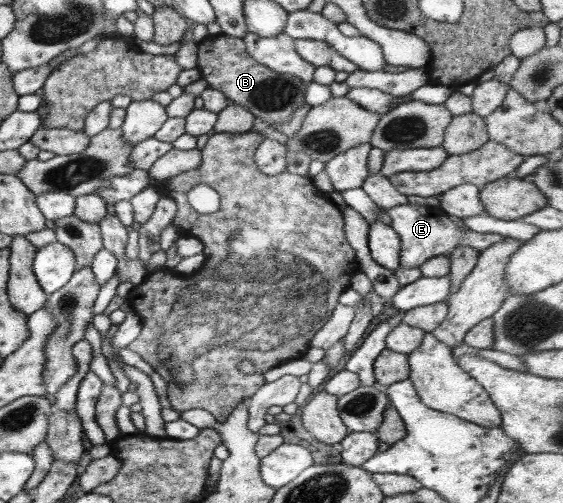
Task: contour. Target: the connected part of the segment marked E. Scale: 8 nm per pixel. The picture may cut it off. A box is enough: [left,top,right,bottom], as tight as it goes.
[385,203,504,268]

